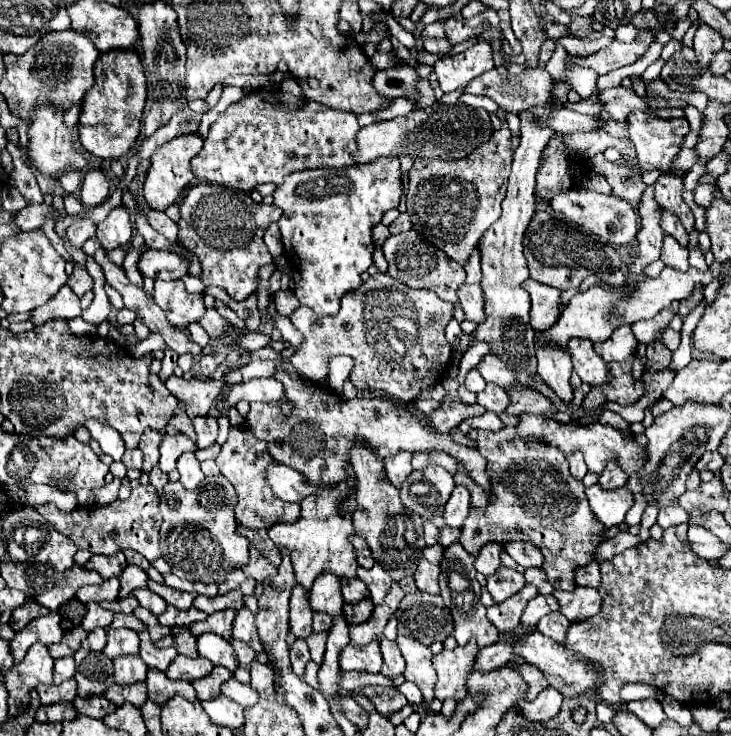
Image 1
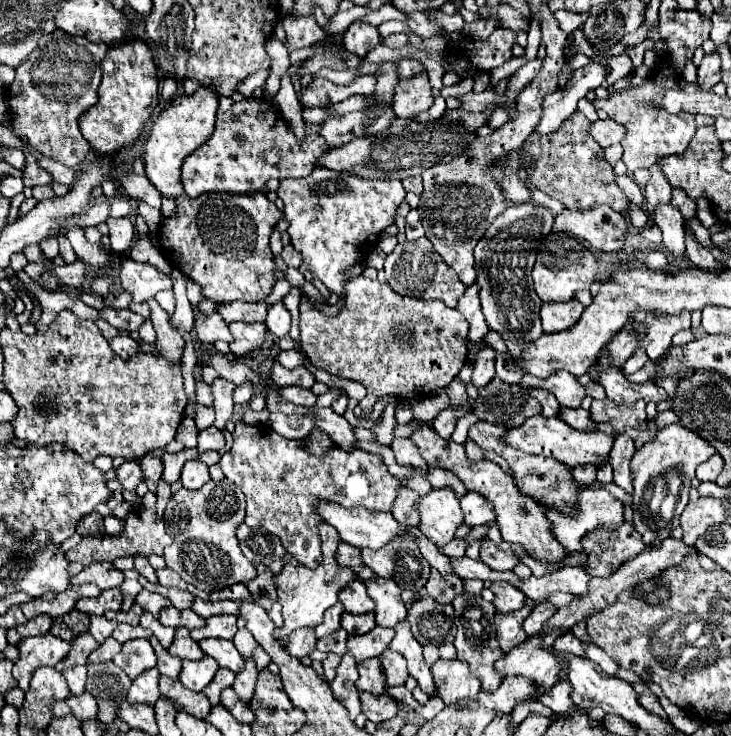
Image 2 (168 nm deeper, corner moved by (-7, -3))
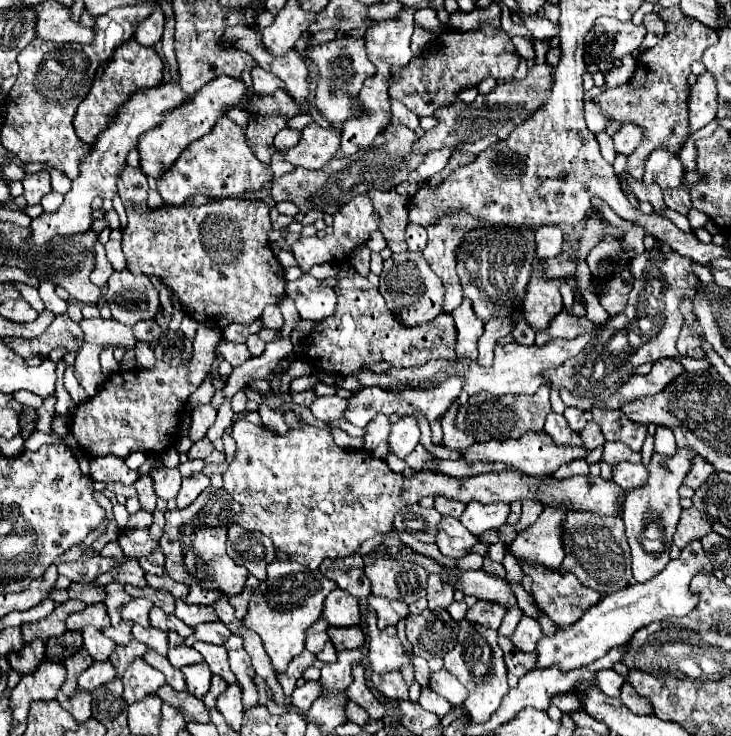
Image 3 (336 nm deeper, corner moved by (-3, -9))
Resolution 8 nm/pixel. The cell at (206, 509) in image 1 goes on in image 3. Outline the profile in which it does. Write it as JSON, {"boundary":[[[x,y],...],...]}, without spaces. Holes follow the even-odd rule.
{"boundary":[[[207,487],[191,507],[165,511],[165,529],[161,537],[161,545],[167,559],[175,563],[165,563],[165,571],[171,579],[185,583],[185,585],[201,585],[203,589],[221,591],[225,597],[233,597],[241,593],[245,587],[245,579],[249,571],[233,563],[233,559],[225,553],[225,539],[227,539],[227,525],[233,523],[233,517],[239,513],[239,503],[225,493],[225,489]]]}

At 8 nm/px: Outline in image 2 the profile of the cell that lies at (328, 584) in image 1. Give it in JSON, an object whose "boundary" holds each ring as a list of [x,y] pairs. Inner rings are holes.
{"boundary":[[[335,603],[331,609],[327,609],[327,613],[323,615],[323,623],[315,627],[317,637],[325,637],[325,635],[331,635],[333,631],[337,631],[339,623],[341,623],[341,615],[343,615],[341,603]]]}

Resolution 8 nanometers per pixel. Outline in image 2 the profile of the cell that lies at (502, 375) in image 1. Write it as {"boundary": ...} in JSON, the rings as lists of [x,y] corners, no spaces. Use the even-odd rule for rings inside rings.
{"boundary":[[[529,387],[527,391],[531,393],[531,397],[535,397],[539,401],[543,417],[557,417],[559,403],[557,403],[555,395],[551,395],[551,393],[547,393],[547,389],[539,389],[539,387]]]}

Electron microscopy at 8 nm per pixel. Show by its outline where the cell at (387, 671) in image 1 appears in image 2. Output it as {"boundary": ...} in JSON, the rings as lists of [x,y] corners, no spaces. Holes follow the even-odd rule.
{"boundary":[[[385,649],[381,653],[381,665],[385,669],[385,675],[387,675],[387,685],[403,685],[409,677],[407,673],[407,661],[401,653],[397,651],[391,651],[391,649]]]}

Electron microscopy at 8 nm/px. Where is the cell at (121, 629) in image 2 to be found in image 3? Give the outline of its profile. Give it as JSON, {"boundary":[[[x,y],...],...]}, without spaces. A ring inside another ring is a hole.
{"boundary":[[[133,639],[125,647],[115,647],[115,651],[113,651],[113,655],[109,659],[111,659],[111,663],[113,663],[115,671],[117,671],[117,677],[121,679],[125,669],[133,663],[133,659],[143,657],[145,651],[147,651],[147,647],[143,647],[143,643],[135,643]]]}

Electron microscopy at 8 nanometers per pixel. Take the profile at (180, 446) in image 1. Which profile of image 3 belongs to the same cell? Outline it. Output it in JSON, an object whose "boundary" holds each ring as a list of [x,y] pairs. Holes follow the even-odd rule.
{"boundary":[[[151,469],[151,479],[153,479],[153,489],[155,489],[155,495],[169,501],[169,499],[175,499],[177,493],[179,493],[179,487],[181,487],[181,473],[179,469]]]}

